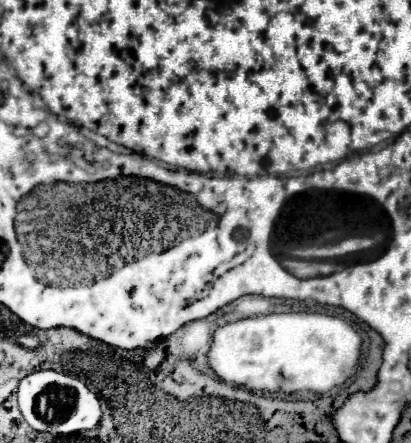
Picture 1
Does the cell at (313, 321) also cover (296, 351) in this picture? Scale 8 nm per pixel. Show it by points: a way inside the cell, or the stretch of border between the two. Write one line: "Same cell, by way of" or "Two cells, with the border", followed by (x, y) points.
Same cell, by way of (297, 335)

